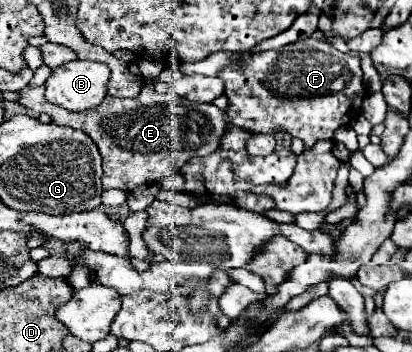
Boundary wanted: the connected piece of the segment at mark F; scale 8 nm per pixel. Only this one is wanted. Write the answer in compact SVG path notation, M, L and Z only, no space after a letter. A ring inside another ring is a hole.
M314 38L280 50L242 54L238 68L224 68L220 76L230 100L226 114L236 126L254 134L284 128L292 138L304 140L306 148L318 140L332 140L338 128L348 126L360 114L366 94L360 60Z

